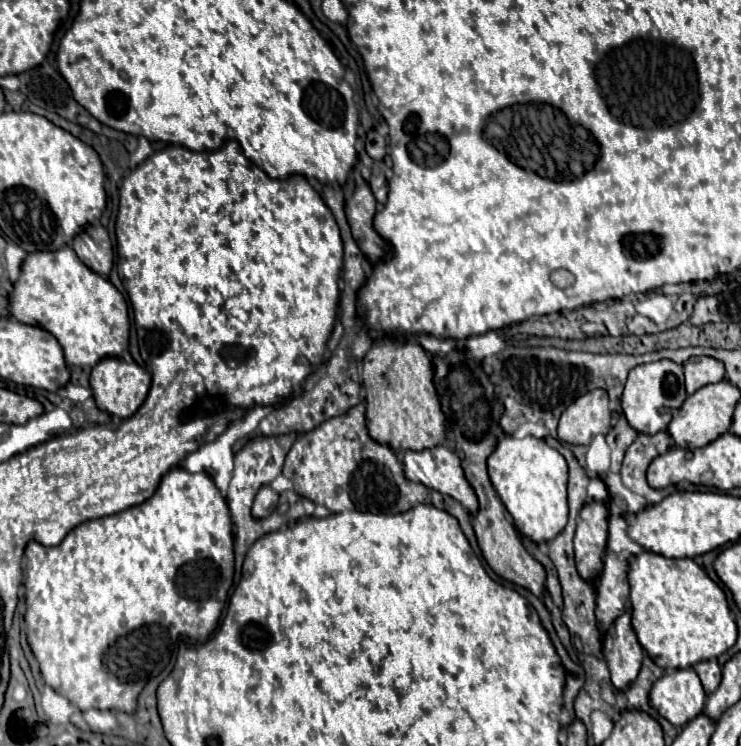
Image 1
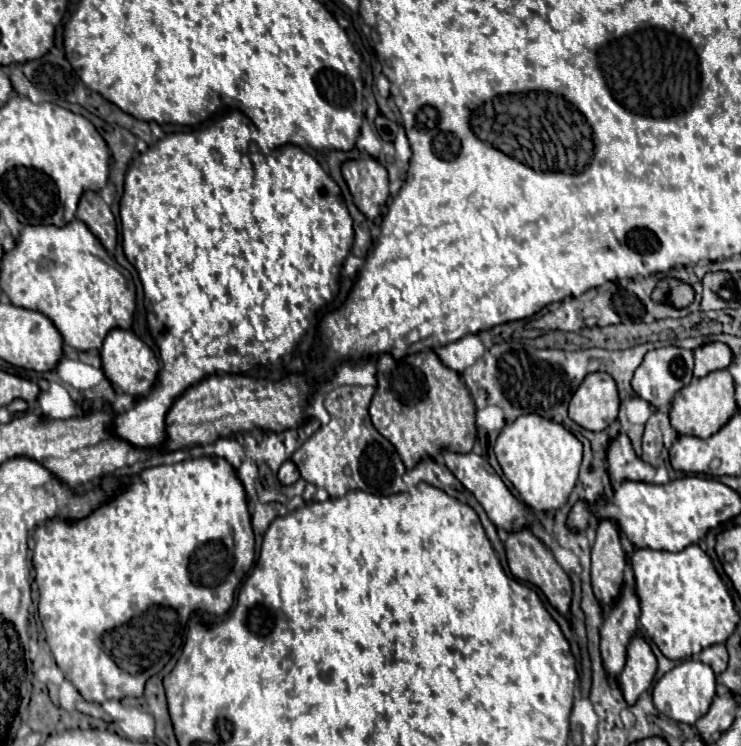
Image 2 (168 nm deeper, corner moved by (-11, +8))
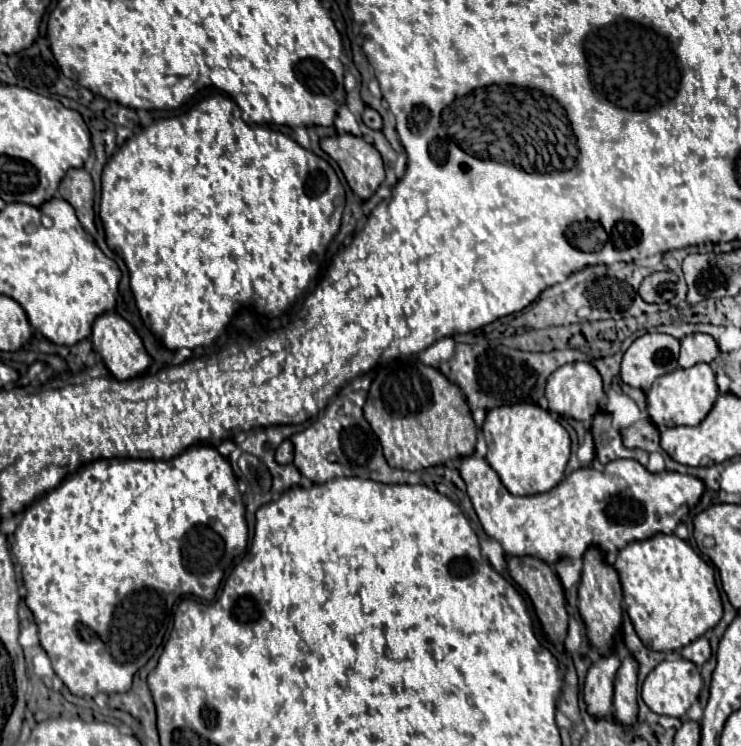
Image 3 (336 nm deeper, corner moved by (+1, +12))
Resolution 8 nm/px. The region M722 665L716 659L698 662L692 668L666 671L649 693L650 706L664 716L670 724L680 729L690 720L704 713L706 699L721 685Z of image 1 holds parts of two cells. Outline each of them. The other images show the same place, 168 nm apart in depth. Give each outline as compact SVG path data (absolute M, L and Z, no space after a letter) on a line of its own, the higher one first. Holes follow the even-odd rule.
M716 659L698 662L692 667L697 672L703 689L709 695L717 690L722 680L722 665Z
M692 668L666 671L649 693L650 706L680 729L704 713L708 694Z

